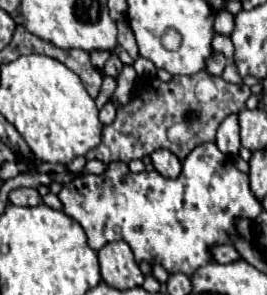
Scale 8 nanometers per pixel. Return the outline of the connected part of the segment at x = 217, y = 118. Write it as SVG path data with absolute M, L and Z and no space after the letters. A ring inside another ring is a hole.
M201 71L195 75L183 75L183 77L173 75L171 81L161 81L159 77L155 77L147 85L139 87L129 103L117 105L115 121L103 129L103 139L101 139L99 147L91 149L87 153L87 159L101 159L103 163L109 163L109 161L129 163L133 159L151 155L155 149L163 147L163 149L173 151L183 161L189 155L189 151L195 149L197 145L215 141L215 133L217 133L217 127L221 125L221 121L227 115L245 109L245 101L249 99L251 89L245 83L231 85L231 83L223 81L221 77L211 77L217 85L217 97L211 99L209 103L201 103L195 97L195 85L199 79L205 79L205 77L209 77L207 71ZM175 123L185 123L189 127L189 131L193 133L193 137L187 143L171 143L167 139L169 127Z

